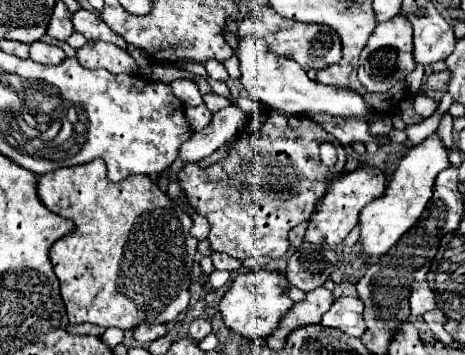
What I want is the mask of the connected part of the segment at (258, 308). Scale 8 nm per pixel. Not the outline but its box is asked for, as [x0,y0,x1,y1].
[219,269,293,339]

